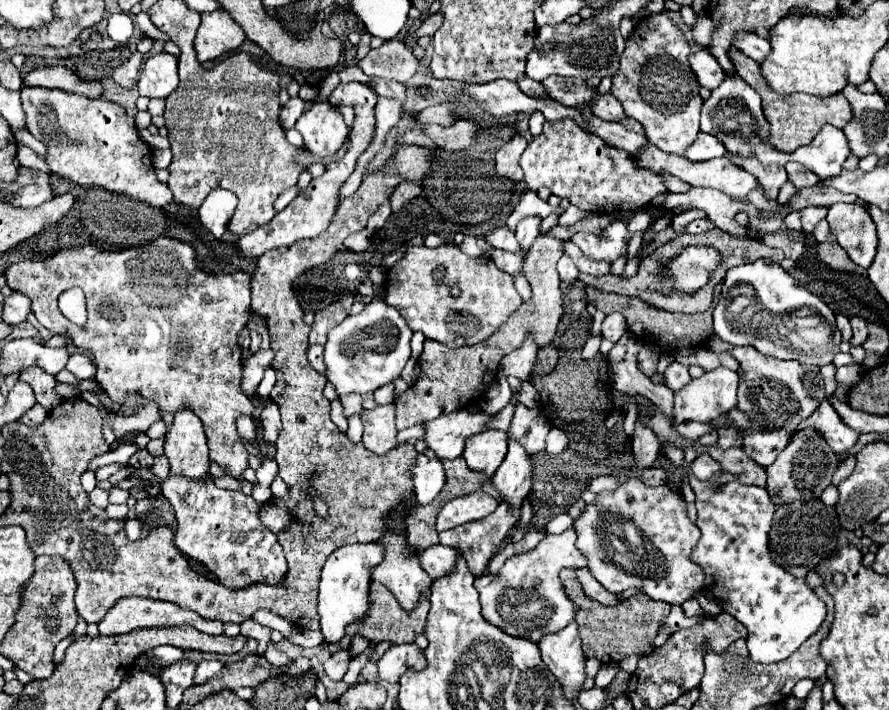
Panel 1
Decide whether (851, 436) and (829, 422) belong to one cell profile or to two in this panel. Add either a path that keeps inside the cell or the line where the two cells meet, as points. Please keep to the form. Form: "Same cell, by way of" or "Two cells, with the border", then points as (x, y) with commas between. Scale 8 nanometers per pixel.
Same cell, by way of (840, 430)

